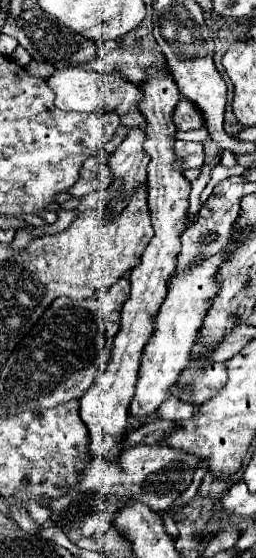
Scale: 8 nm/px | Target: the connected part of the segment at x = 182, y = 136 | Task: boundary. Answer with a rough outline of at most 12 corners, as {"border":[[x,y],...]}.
{"border":[[205,128],[187,132],[178,131],[177,140],[210,141]]}

